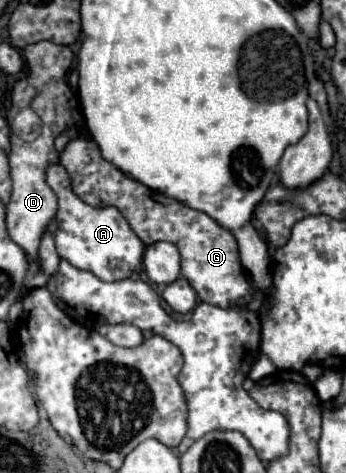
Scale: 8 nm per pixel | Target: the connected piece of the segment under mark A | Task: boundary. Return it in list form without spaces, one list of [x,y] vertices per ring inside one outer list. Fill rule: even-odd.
[[[50,165],[46,173],[48,173],[46,181],[54,189],[60,201],[56,213],[56,233],[54,233],[58,255],[66,259],[70,265],[94,273],[102,281],[128,279],[142,261],[144,243],[130,229],[124,215],[116,207],[92,207],[84,203],[80,197],[76,197],[72,193],[70,177],[62,165]]]

